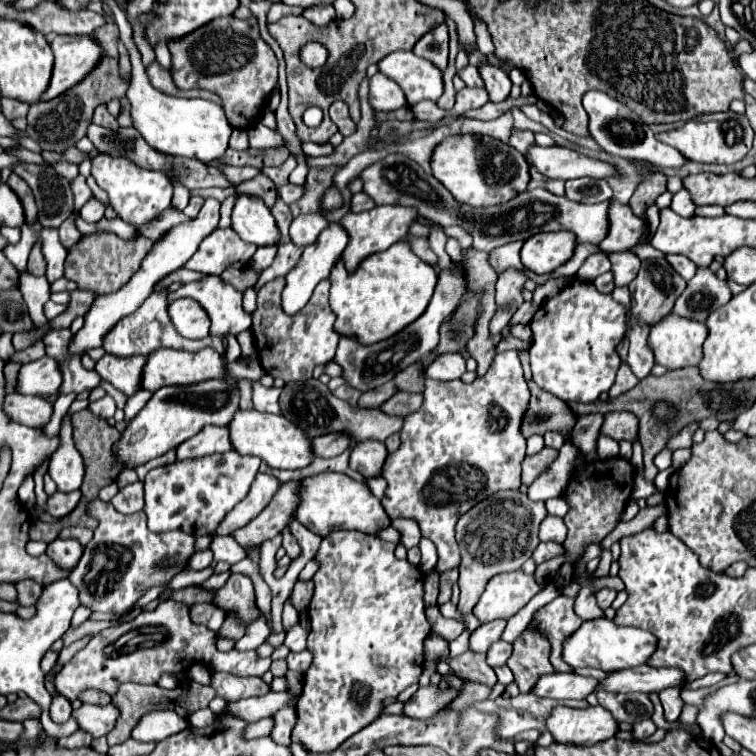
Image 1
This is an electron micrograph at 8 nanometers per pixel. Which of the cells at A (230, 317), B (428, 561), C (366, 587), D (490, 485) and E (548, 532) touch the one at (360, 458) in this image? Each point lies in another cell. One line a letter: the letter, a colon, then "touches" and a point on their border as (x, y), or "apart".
A: apart
B: apart
C: apart
D: touches (384, 465)
E: apart

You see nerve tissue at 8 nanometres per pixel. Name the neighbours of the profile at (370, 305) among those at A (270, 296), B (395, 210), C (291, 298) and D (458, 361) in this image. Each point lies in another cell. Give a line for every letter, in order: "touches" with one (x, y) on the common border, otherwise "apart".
A: touches (331, 308)
B: touches (367, 256)
C: touches (332, 267)
D: apart

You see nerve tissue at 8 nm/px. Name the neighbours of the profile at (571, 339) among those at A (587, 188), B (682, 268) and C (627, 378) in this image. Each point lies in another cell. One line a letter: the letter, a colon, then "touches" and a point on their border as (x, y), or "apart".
A: apart
B: apart
C: touches (615, 376)

